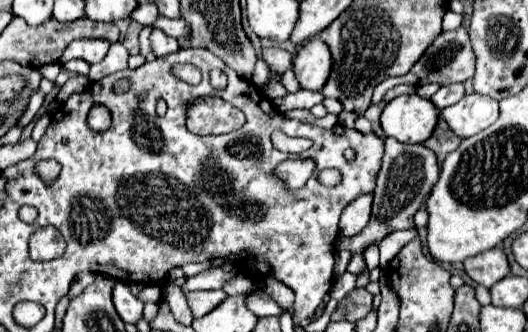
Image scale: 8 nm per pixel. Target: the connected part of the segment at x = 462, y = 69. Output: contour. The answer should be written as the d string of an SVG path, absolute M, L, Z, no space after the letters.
M460 27L456 31L444 31L436 37L436 41L426 49L426 53L416 61L416 65L402 77L388 77L384 83L380 83L374 89L374 103L382 101L382 97L388 89L392 89L398 83L412 83L412 85L424 85L424 83L438 83L438 85L450 85L450 83L464 83L466 79L474 77L476 71L476 57L472 53L472 45L468 41L466 29Z

